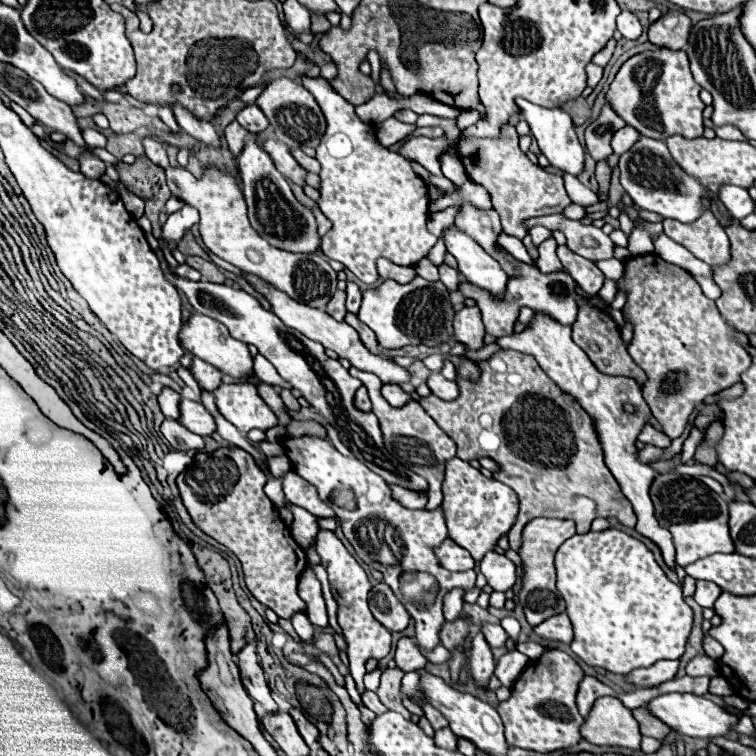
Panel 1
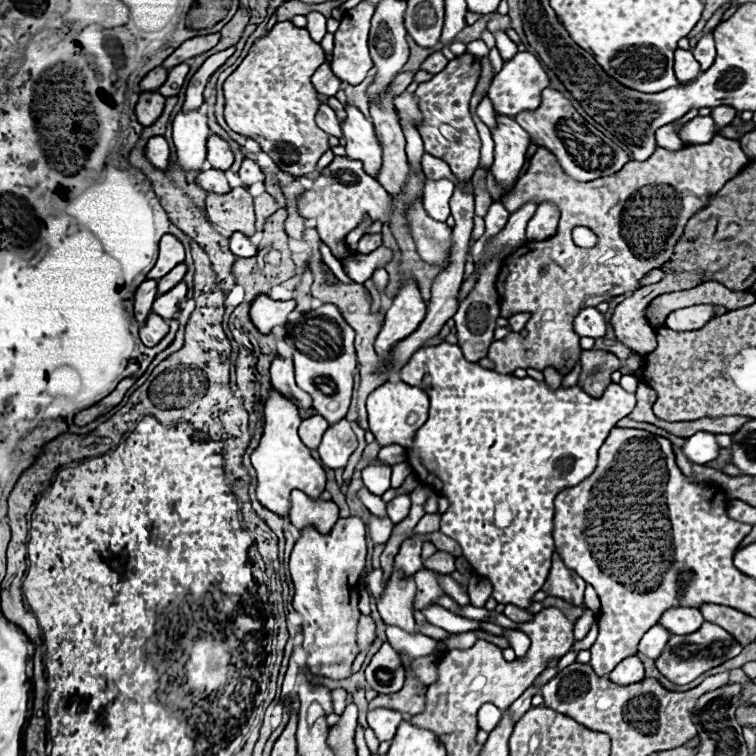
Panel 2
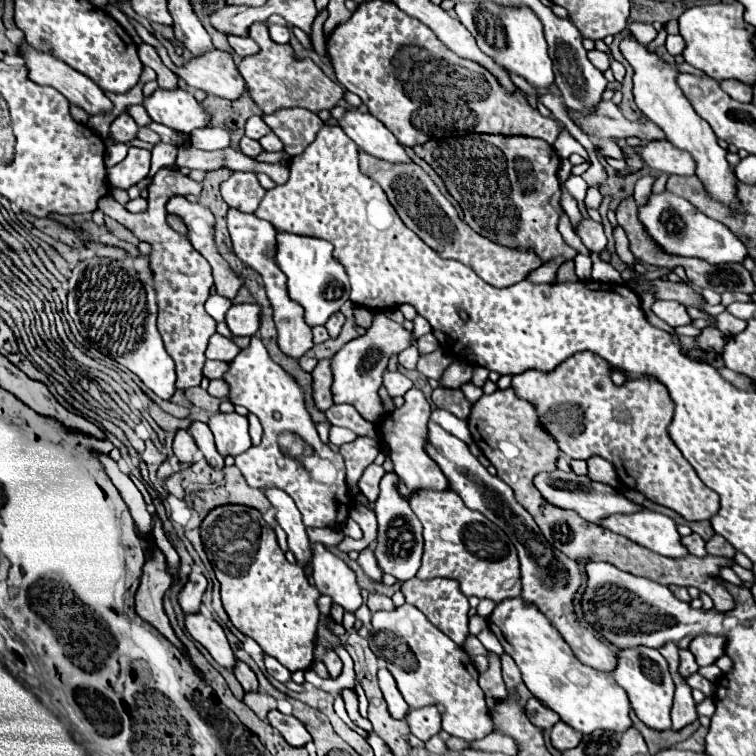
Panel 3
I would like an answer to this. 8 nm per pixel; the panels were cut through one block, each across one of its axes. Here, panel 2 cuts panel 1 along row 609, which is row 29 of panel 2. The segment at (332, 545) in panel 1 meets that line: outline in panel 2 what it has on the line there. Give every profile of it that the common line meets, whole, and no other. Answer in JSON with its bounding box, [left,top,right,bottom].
[330,2,374,86]

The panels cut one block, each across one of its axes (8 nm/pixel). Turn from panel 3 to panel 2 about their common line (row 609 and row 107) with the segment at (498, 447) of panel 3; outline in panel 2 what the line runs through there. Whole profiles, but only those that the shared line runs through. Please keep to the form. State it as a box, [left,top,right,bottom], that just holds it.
[486,106,748,374]

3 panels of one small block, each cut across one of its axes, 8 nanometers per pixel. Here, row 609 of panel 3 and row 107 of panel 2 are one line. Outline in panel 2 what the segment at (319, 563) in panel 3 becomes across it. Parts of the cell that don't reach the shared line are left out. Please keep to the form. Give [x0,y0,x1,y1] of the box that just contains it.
[342,102,382,176]

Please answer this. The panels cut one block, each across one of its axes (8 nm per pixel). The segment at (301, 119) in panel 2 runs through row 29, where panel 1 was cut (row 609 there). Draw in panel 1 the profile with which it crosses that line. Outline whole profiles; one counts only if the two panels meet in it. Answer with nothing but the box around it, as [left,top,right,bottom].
[176,446,308,618]

